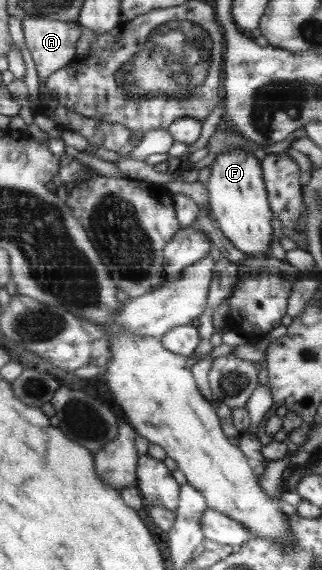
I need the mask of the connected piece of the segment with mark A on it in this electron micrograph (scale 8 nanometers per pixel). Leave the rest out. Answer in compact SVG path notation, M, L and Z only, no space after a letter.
M24 17L21 21L22 32L24 32L24 44L28 52L32 54L32 60L36 64L38 81L40 84L40 104L39 111L45 116L54 116L57 104L50 104L46 96L46 84L53 73L63 69L64 66L75 59L76 45L80 40L80 24L78 22L61 22L47 19L46 17Z

